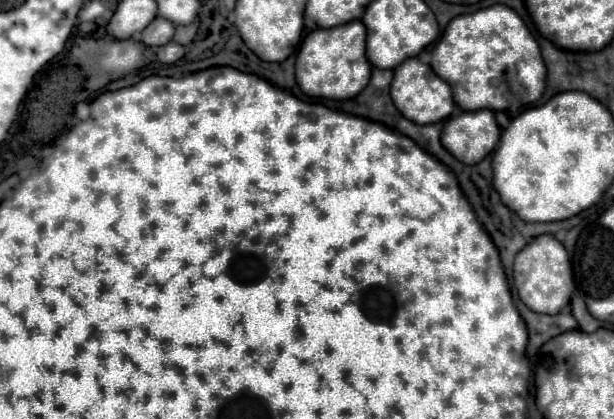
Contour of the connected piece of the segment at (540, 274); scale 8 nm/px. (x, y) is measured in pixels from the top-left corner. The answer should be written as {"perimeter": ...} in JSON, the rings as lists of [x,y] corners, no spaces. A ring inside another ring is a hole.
{"perimeter":[[[539,235],[531,243],[527,243],[515,257],[513,265],[515,287],[519,299],[535,313],[559,313],[565,305],[569,305],[573,293],[573,273],[569,265],[567,251],[561,241],[553,235]]]}

